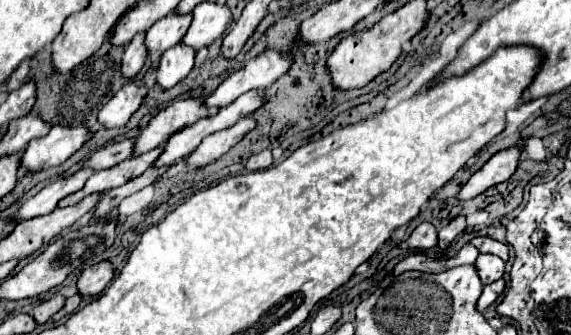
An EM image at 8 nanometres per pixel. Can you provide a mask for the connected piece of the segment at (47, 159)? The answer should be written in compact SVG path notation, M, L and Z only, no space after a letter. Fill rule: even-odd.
M78 124L78 126L52 126L52 130L36 138L28 144L22 156L22 170L26 172L36 172L44 168L52 168L68 160L76 150L82 148L86 140L92 138L92 132L88 126Z

